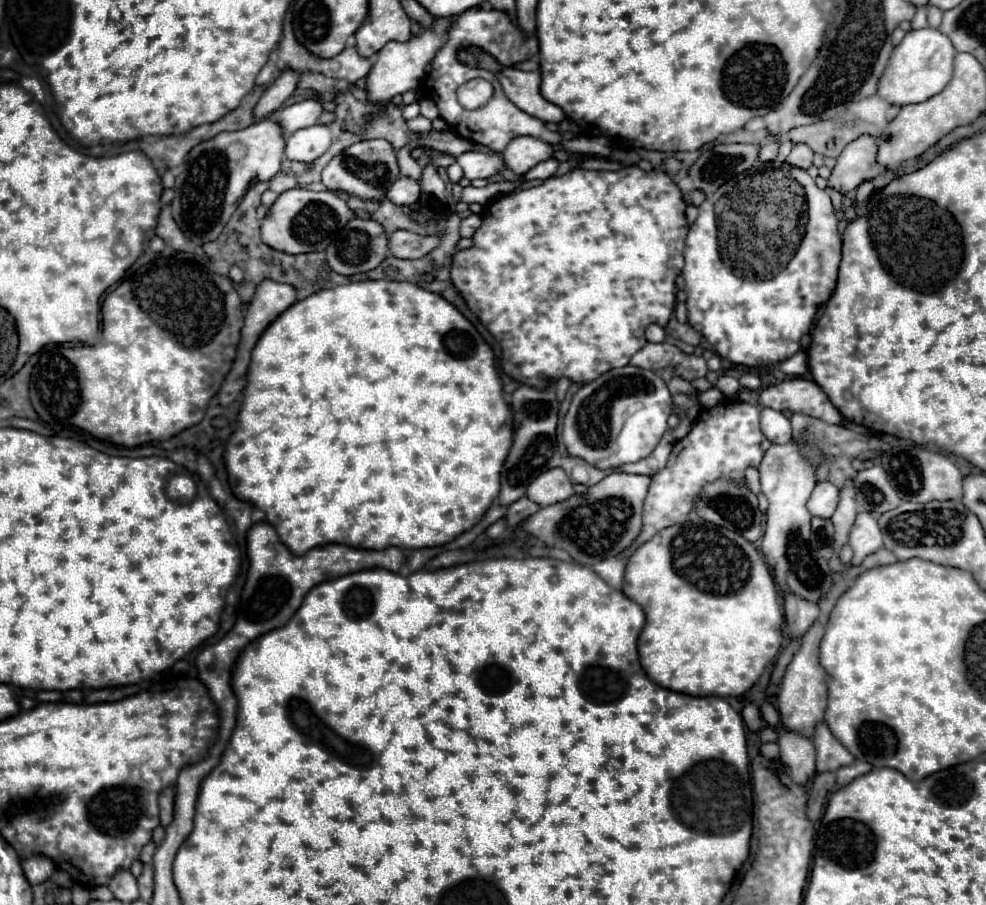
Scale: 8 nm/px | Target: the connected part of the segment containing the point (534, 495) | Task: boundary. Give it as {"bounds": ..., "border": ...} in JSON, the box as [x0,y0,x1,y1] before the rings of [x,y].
{"bounds":[526,469,574,507],"border":[[[550,469],[538,475],[534,483],[530,483],[526,495],[534,503],[546,507],[546,505],[554,505],[554,503],[560,503],[572,497],[574,489],[572,489],[572,481],[568,479],[568,475],[562,469]]]}

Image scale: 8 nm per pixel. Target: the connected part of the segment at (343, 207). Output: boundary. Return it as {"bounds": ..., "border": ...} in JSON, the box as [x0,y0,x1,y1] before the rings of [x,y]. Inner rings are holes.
{"bounds":[260,189,352,253],"border":[[[290,189],[280,193],[280,197],[270,207],[268,215],[262,219],[260,235],[266,245],[284,253],[310,253],[324,251],[340,233],[342,227],[350,221],[352,211],[346,201],[340,199],[334,191],[308,191],[308,189]]]}

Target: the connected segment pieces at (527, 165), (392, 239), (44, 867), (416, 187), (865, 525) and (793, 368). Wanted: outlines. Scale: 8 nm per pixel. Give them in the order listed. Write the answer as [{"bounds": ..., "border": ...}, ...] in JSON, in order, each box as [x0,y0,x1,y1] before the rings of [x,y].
[{"bounds":[504,135,552,175],"border":[[[522,135],[522,137],[514,137],[508,147],[504,149],[504,161],[506,165],[518,173],[524,175],[528,173],[536,163],[546,161],[552,157],[552,145],[548,145],[546,141],[540,141],[536,137],[530,135]]]},{"bounds":[388,231,440,259],"border":[[[394,231],[388,237],[390,253],[400,259],[420,259],[420,257],[428,255],[438,245],[438,241],[440,241],[438,235],[422,237],[422,235],[410,233],[410,231]]]},{"bounds":[22,855,54,885],"border":[[[32,855],[22,861],[22,869],[24,869],[26,879],[32,885],[38,885],[38,883],[44,883],[50,879],[50,875],[54,871],[54,863],[46,855]]]},{"bounds":[386,177,420,205],"border":[[[402,177],[394,181],[394,185],[388,189],[386,199],[394,205],[412,205],[418,201],[418,193],[420,193],[420,181]]]},{"bounds":[848,513,882,565],"border":[[[858,513],[848,543],[854,549],[852,565],[860,565],[866,555],[876,553],[882,547],[882,531],[870,513]]]},{"bounds":[780,351,808,376],"border":[[[803,351],[796,353],[794,356],[782,362],[780,368],[787,376],[803,376],[808,371],[806,353]]]}]

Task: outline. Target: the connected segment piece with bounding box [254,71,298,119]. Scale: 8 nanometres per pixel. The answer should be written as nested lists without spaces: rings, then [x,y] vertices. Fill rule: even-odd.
[[[284,71],[260,97],[260,101],[254,107],[254,117],[256,119],[266,119],[270,117],[274,111],[278,111],[282,107],[282,103],[292,95],[292,91],[296,89],[298,83],[298,75],[294,75],[292,71]]]

